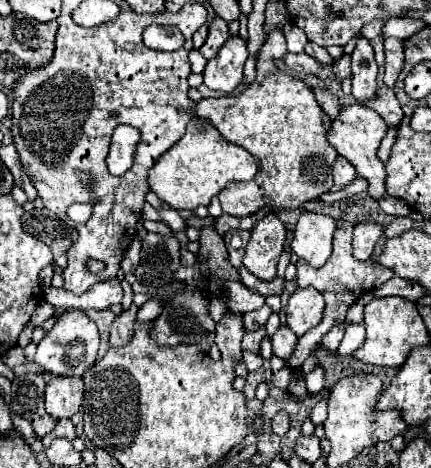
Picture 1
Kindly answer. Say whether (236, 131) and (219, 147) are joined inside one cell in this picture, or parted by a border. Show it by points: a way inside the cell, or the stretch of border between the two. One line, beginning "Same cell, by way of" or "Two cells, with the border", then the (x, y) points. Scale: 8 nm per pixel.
Two cells, with the border (195, 116), (209, 119), (230, 143), (244, 147), (248, 153), (251, 153), (255, 157), (258, 166)

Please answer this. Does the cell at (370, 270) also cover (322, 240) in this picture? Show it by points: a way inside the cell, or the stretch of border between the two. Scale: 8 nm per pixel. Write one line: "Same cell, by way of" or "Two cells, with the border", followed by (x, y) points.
Two cells, with the border (300, 260), (306, 261), (308, 265), (316, 269), (321, 269), (327, 264), (328, 259), (333, 253), (336, 220)

